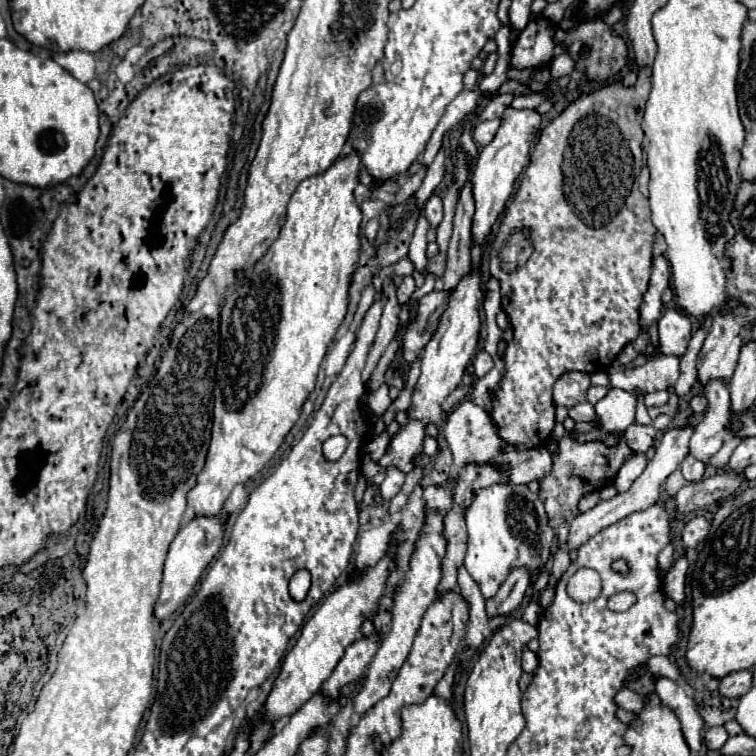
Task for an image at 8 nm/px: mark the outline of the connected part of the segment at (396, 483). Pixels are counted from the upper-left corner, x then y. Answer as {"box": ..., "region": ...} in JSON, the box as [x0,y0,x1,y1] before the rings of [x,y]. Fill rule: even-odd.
{"box":[380,467,404,501],"region":[[[390,467],[390,469],[386,471],[384,483],[380,485],[380,495],[382,495],[382,499],[384,499],[384,501],[392,499],[392,497],[400,491],[402,483],[404,483],[404,475],[402,475],[396,467]]]}

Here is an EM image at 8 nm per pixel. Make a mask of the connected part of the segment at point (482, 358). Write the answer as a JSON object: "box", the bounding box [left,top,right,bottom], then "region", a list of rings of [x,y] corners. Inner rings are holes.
{"box":[474,351,494,377],"region":[[[486,351],[476,353],[476,357],[474,357],[474,371],[476,371],[478,377],[484,377],[492,367],[494,367],[494,361],[492,361],[492,357]]]}

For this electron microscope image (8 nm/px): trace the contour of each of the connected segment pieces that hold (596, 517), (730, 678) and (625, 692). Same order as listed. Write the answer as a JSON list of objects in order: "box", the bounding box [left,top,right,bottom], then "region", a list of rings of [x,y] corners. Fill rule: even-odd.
[{"box":[564,425,694,549],"region":[[[682,425],[682,427],[672,427],[668,431],[664,431],[662,439],[658,441],[656,445],[656,453],[652,457],[652,461],[648,463],[648,467],[644,469],[644,473],[634,481],[634,485],[626,491],[626,493],[618,493],[614,499],[608,499],[608,501],[598,501],[596,507],[592,507],[590,511],[586,513],[580,513],[576,515],[570,525],[568,525],[568,541],[564,545],[564,549],[578,549],[582,543],[586,543],[592,535],[596,535],[600,529],[620,521],[622,517],[630,515],[630,513],[636,513],[636,511],[642,511],[642,509],[648,509],[650,505],[654,505],[658,501],[658,491],[662,487],[662,483],[666,481],[666,477],[676,471],[680,467],[680,463],[684,461],[684,457],[688,455],[688,443],[690,443],[690,437],[692,437],[692,431],[694,427],[692,425]]]},{"box":[720,671,752,699],"region":[[[736,671],[726,675],[724,679],[720,679],[720,695],[722,697],[730,697],[730,699],[738,699],[742,697],[748,689],[752,687],[752,673],[750,671]]]},{"box":[616,687,644,711],"region":[[[620,687],[620,691],[616,693],[616,705],[620,709],[626,709],[626,711],[640,711],[642,705],[644,705],[644,695],[638,695],[636,691],[628,689],[628,687]]]}]

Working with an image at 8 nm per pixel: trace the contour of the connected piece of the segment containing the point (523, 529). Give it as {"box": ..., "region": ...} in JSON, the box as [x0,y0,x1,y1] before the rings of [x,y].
{"box":[464,483,554,599],"region":[[[496,483],[474,493],[474,501],[466,511],[468,529],[468,549],[464,567],[478,583],[484,599],[496,595],[502,581],[514,567],[528,567],[534,577],[542,571],[550,559],[554,529],[548,525],[544,503],[528,485],[508,485]]]}

